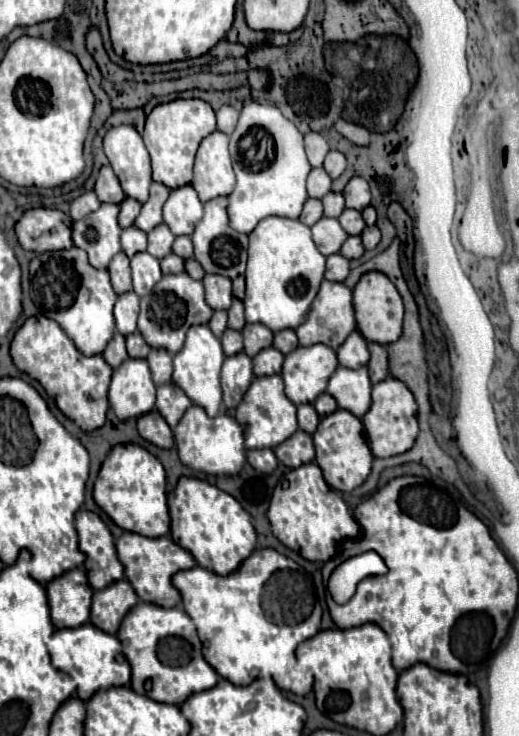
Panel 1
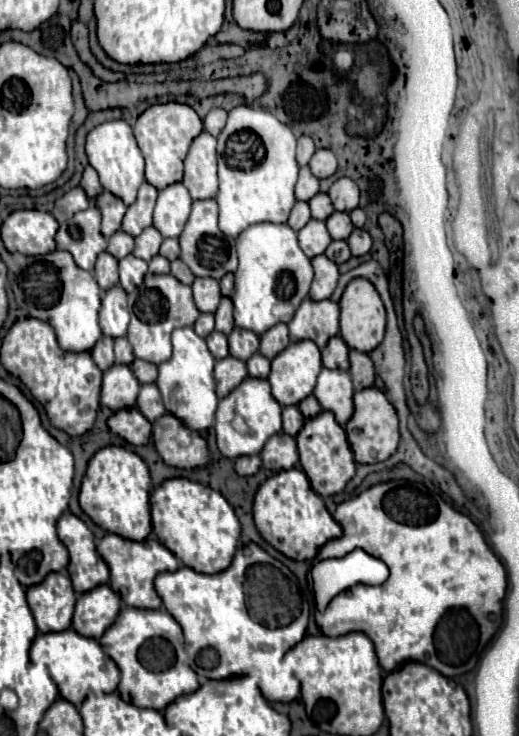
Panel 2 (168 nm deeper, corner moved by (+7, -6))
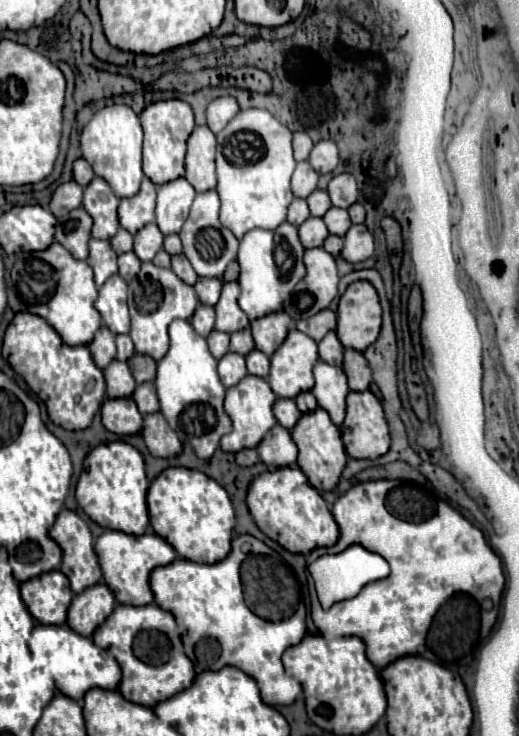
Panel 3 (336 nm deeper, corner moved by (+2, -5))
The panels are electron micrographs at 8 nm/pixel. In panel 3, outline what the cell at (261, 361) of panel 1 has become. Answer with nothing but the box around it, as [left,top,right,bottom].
[247,350,271,378]

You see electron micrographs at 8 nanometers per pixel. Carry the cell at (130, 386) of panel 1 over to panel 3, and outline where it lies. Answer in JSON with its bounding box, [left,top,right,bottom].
[105,360,137,398]

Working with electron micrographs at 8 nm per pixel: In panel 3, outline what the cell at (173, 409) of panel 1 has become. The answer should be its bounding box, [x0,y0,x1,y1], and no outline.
[133,382,159,414]

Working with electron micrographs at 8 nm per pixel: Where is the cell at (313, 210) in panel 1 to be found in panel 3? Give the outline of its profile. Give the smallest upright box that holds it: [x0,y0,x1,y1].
[287,198,311,226]

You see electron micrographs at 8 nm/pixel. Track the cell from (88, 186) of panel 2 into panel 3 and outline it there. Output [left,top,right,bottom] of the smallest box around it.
[73,158,95,188]

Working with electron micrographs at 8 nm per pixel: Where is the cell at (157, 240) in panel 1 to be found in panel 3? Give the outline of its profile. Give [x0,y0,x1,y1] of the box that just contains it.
[133,224,163,262]

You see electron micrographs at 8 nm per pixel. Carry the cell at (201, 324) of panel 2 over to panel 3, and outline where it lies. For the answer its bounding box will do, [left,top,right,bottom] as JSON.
[191,304,215,336]

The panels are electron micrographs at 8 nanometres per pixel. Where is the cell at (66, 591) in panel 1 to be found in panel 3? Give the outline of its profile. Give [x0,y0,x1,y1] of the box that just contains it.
[21,570,73,626]

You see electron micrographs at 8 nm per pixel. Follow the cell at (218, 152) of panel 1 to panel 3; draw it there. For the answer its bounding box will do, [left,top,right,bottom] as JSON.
[185,126,217,192]

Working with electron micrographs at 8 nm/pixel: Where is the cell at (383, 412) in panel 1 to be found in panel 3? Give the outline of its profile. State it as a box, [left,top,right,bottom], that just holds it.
[341,390,391,458]

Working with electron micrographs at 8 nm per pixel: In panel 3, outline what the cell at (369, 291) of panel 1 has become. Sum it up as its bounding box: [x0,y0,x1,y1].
[337,282,381,352]

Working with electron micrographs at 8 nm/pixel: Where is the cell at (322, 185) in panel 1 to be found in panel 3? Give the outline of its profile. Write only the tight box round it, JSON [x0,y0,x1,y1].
[291,162,319,198]

